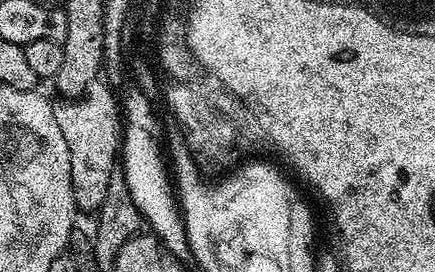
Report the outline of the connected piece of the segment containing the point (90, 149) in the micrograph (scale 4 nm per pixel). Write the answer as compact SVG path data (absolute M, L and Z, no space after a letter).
M104 80L92 81L79 97L61 99L54 104L55 123L63 131L63 139L67 142L67 151L71 151L71 187L75 191L75 203L78 210L96 211L101 208L107 183L113 170L118 168L123 132L123 109L115 96L114 90Z

